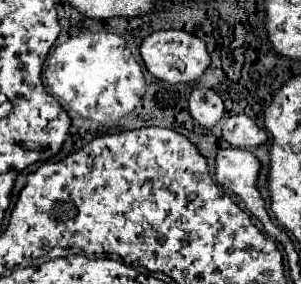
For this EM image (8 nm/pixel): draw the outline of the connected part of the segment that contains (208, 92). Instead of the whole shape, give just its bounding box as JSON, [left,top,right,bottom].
[188,89,224,129]

